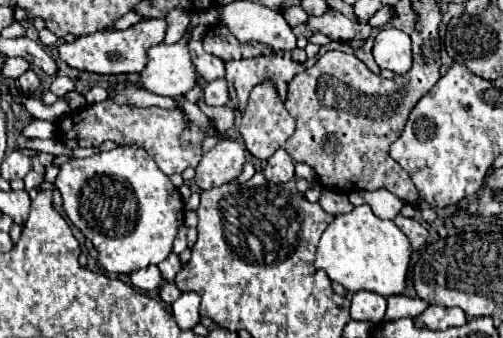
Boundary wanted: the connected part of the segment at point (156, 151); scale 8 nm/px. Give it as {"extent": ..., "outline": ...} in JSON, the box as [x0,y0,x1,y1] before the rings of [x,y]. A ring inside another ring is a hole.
{"extent":[58,99,204,173],"outline":[[[112,99],[86,105],[72,115],[66,115],[58,123],[58,133],[62,139],[76,139],[80,147],[98,147],[104,141],[114,141],[118,145],[140,145],[148,151],[148,155],[156,161],[156,165],[166,173],[182,173],[186,167],[196,167],[202,151],[200,145],[204,141],[204,131],[196,125],[188,125],[182,111],[168,111],[162,107],[128,107],[118,105]]]}

